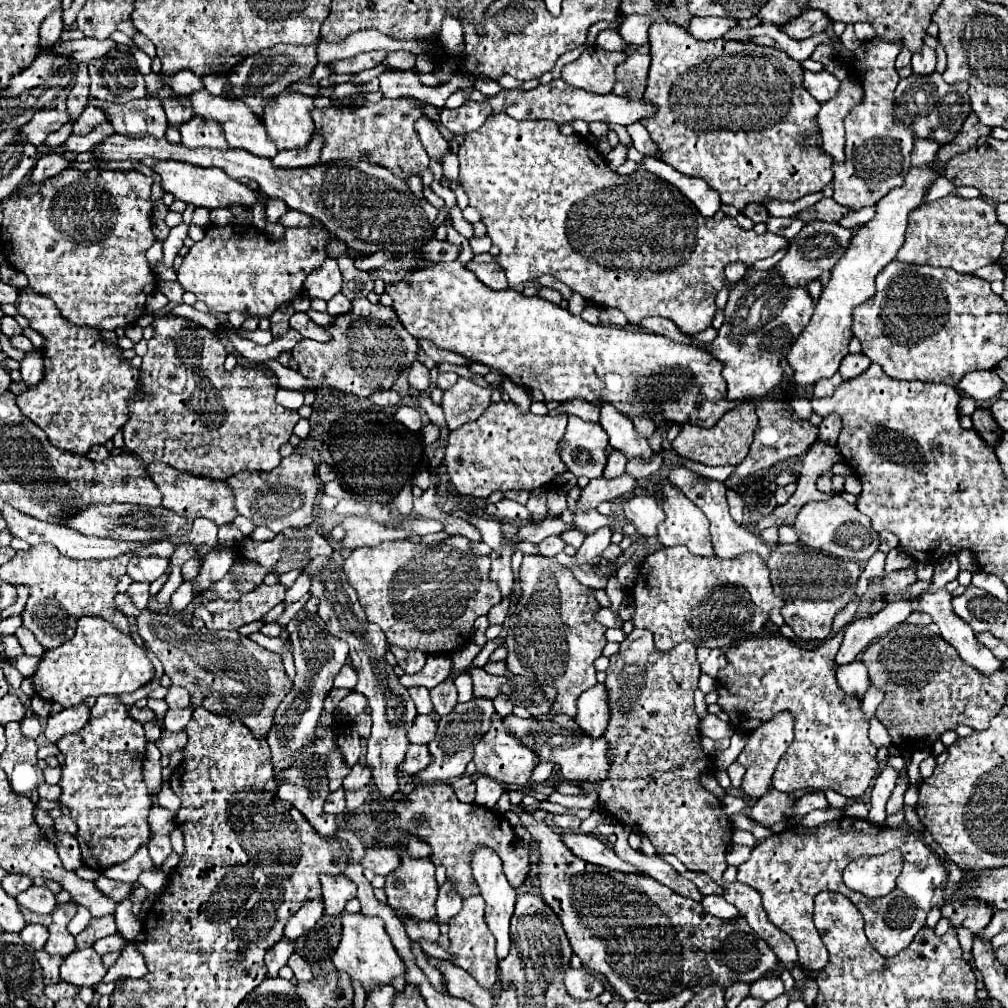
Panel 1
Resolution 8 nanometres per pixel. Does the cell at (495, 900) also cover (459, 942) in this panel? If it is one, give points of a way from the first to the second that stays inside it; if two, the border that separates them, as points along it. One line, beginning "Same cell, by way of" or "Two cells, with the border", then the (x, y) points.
Two cells, with the border (479, 894), (484, 898), (485, 901), (484, 917), (488, 929), (492, 932), (492, 935), (494, 935), (495, 937), (496, 957), (499, 960)

